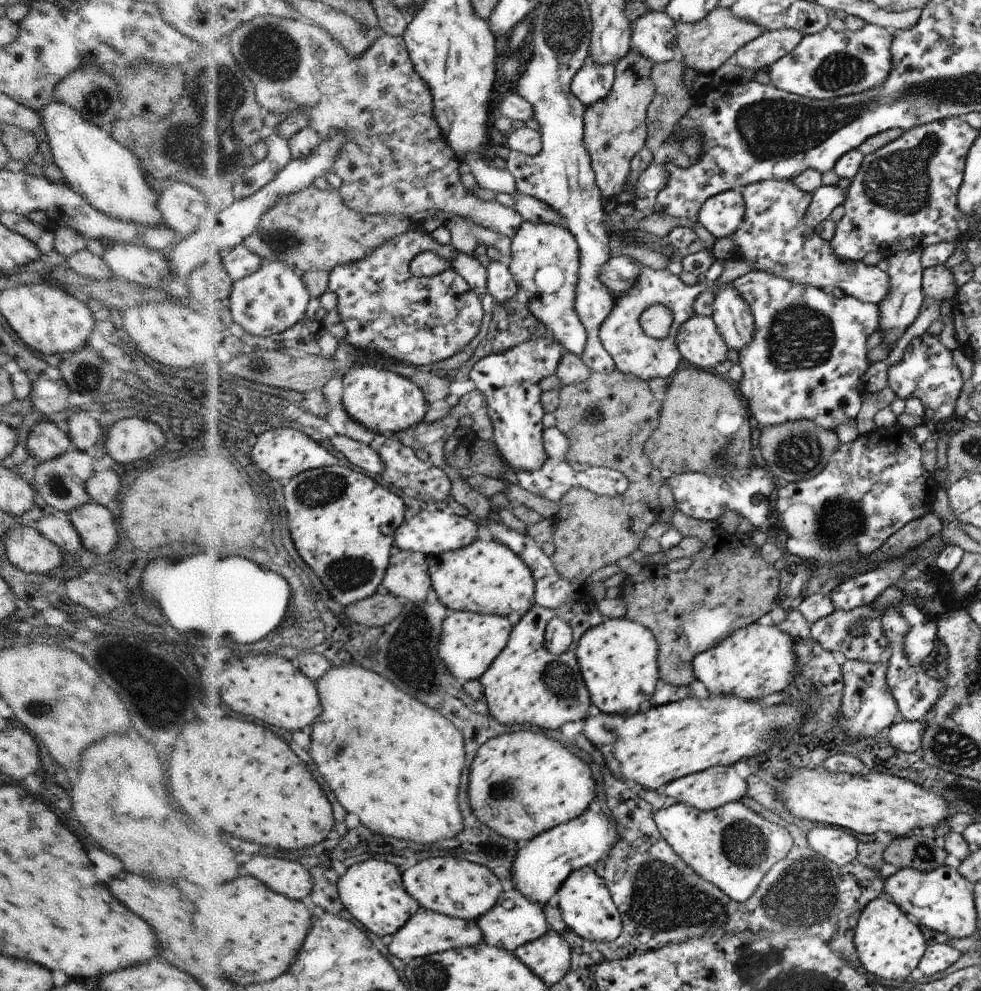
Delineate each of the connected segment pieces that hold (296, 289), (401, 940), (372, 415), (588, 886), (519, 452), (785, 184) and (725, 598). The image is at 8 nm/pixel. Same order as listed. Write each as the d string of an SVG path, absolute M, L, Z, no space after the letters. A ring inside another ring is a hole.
M269 260L265 261L260 272L235 282L232 296L226 305L233 311L235 329L241 333L260 334L261 337L292 330L307 316L313 299L304 278L304 273L292 268L288 262Z
M422 909L399 933L390 937L390 950L406 963L420 957L430 957L452 949L476 946L483 940L483 934L476 921L450 917L435 910Z
M366 358L364 362L359 362L358 366L352 367L345 375L342 400L350 416L356 422L364 424L366 428L392 437L395 437L398 432L416 427L424 422L431 404L428 402L423 387L418 386L416 382L412 382L406 376L400 376L400 374L370 361L370 358Z
M590 867L576 870L560 885L558 908L568 928L584 939L594 942L614 942L623 932L623 919L607 883Z
M534 338L502 352L491 354L479 360L470 371L478 389L486 399L487 413L493 428L493 443L497 452L506 460L509 470L540 470L547 461L548 454L542 448L542 424L544 408L540 402L542 390L540 380L556 374L565 348L555 340Z
M770 178L770 180L744 186L740 190L728 190L710 197L695 219L716 239L731 237L734 242L730 253L731 259L750 264L752 271L768 272L768 274L788 279L788 282L816 287L823 291L840 288L845 295L860 299L862 302L880 304L888 298L888 290L891 290L890 275L880 270L878 266L866 265L862 260L860 262L840 260L834 254L831 242L816 234L812 226L806 230L806 222L804 222L806 204L811 204L811 202L812 193L800 190L793 180Z
M713 541L692 559L693 564L685 572L675 573L665 567L647 564L640 573L628 575L622 583L620 598L626 603L626 618L648 627L660 643L660 678L672 686L686 686L694 679L694 658L705 650L719 645L724 638L732 636L736 630L744 628L770 610L780 586L780 572L758 552L752 544L738 546L736 553L728 550L728 544Z

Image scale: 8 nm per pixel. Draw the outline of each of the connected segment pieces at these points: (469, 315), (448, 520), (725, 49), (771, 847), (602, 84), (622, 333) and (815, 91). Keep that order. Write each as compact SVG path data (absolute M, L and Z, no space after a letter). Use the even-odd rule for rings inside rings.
M413 222L406 234L388 240L368 258L354 264L338 266L331 272L330 289L338 296L337 309L342 314L342 322L348 328L348 345L363 349L368 354L378 352L399 362L406 361L412 366L430 366L432 363L438 364L454 358L478 336L484 320L484 294L472 291L467 280L456 270L446 270L433 277L414 276L410 266L422 252L434 252L447 260L456 260L458 253L452 242L448 245L440 244L431 232Z
M449 509L422 512L398 528L396 544L401 550L422 552L429 556L438 556L464 548L476 540L476 522L469 516L454 514Z
M718 5L702 20L692 23L676 22L675 27L677 30L677 46L682 51L684 70L692 68L699 75L712 75L722 64L729 61L735 52L768 31L768 28L758 26L750 20L740 20L736 14L732 14L730 7L722 8Z
M740 801L724 804L718 809L708 812L698 810L687 803L676 803L668 808L661 808L655 813L655 823L667 839L668 844L675 853L692 867L704 880L712 882L714 886L720 886L724 894L730 898L736 898L736 902L746 902L759 888L760 880L768 874L776 862L786 858L786 854L792 848L792 836L784 826L778 825L762 816L758 816L754 810L740 804Z
M590 61L588 66L580 69L571 82L572 94L586 106L596 105L596 102L606 98L615 86L616 65L596 64Z
M640 264L636 284L619 296L620 300L616 302L616 306L612 306L611 314L608 314L599 332L603 346L615 359L616 371L637 376L646 382L654 378L670 378L683 359L678 345L680 326L695 315L694 302L709 286L707 281L696 282L690 286L679 275L670 273L667 268L654 270ZM655 304L666 306L672 312L670 334L661 339L648 336L639 323L642 312Z
M867 24L862 30L836 32L830 27L804 35L800 44L787 56L770 65L770 84L809 99L834 99L857 96L864 90L882 86L892 70L892 31Z

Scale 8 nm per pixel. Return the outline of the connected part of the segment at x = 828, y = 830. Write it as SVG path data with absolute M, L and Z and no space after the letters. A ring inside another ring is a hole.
M818 826L806 834L808 846L839 867L852 864L858 856L858 840L842 827Z

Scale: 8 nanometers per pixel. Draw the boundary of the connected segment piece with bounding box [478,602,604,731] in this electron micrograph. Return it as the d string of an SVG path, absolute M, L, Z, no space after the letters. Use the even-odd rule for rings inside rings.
M595 602L579 607L569 605L561 611L540 605L532 606L514 626L508 640L508 650L500 653L496 666L492 666L484 678L478 678L484 688L483 697L490 714L494 714L498 722L510 726L520 724L526 728L530 725L552 731L562 728L567 722L584 722L590 718L591 694L583 680L575 652L582 634L603 620L604 616ZM558 615L568 621L573 643L565 656L556 657L544 648L544 634L547 625Z

